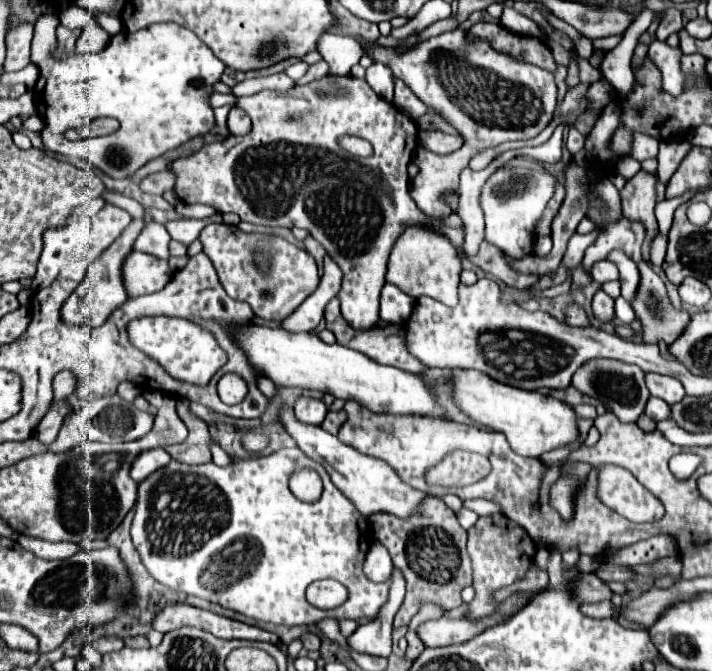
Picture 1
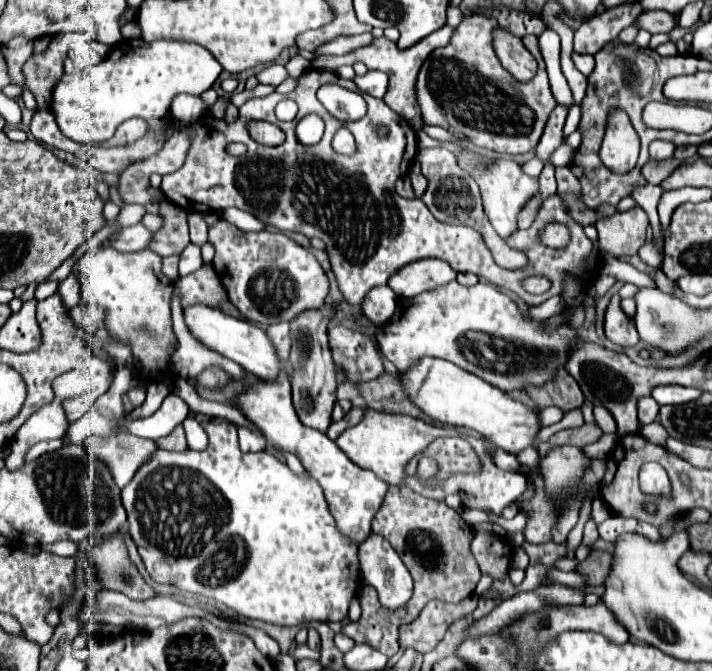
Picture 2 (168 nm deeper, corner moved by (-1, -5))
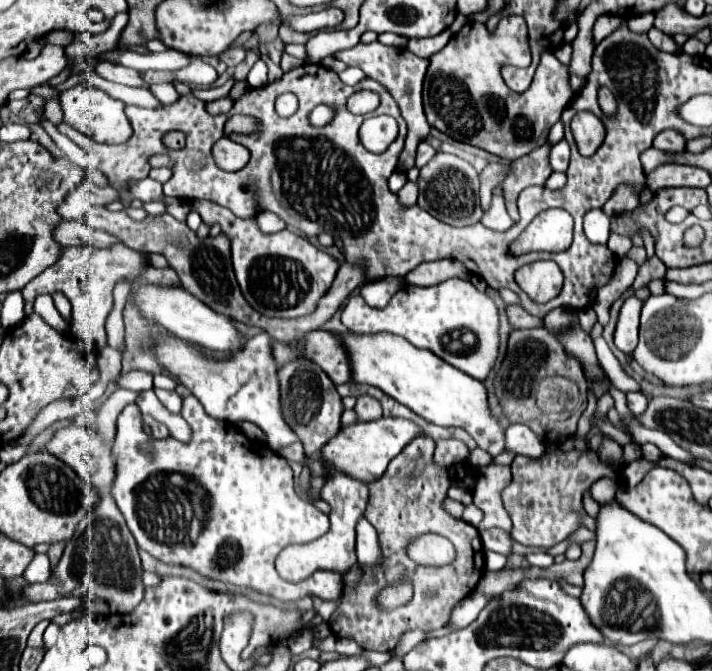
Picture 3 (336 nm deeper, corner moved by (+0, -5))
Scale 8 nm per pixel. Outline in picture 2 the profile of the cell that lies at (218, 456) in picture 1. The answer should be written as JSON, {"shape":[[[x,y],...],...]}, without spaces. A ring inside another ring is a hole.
{"shape":[[[189,418],[185,422],[185,434],[187,434],[187,442],[189,442],[191,450],[205,450],[209,446],[207,432],[203,430],[203,426],[195,418]]]}

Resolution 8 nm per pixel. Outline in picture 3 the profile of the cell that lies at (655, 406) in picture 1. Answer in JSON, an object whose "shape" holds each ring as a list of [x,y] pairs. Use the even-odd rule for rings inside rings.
{"shape":[[[630,392],[626,394],[626,400],[628,400],[628,408],[632,414],[642,414],[648,406],[648,398],[642,392]]]}

